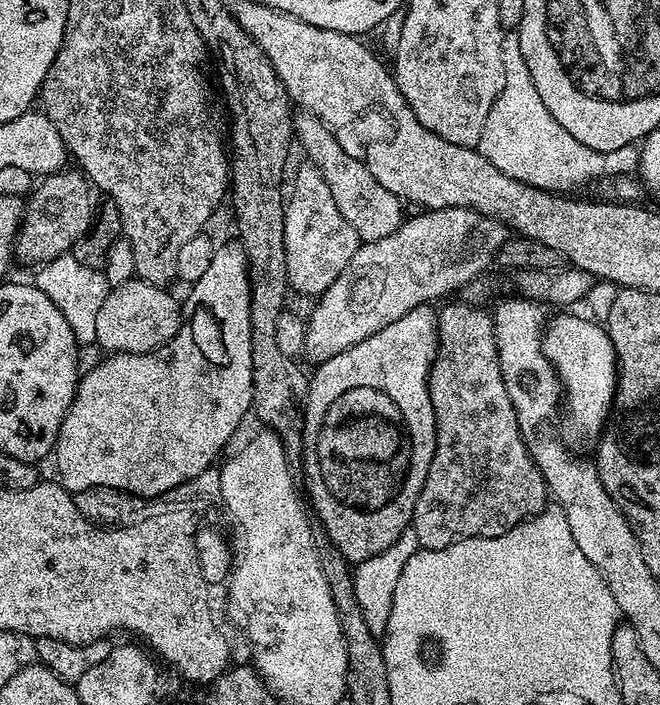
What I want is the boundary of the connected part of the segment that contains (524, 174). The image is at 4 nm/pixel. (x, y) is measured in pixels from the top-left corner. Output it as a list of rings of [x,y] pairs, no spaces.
[[[519,31],[504,33],[502,66],[506,66],[506,86],[502,86],[502,94],[498,94],[486,118],[486,126],[482,126],[478,145],[478,151],[491,164],[498,166],[498,170],[535,188],[560,192],[588,184],[591,180],[600,180],[603,176],[620,176],[623,172],[635,173],[639,169],[640,148],[636,144],[607,150],[582,146],[582,142],[570,135],[556,121],[554,114],[546,110],[546,102],[542,102],[530,78],[530,70],[526,70]]]

